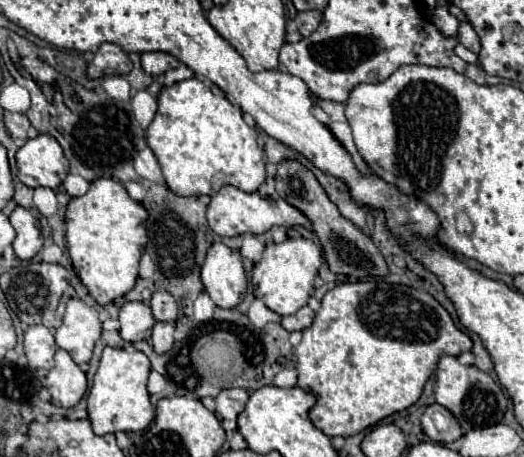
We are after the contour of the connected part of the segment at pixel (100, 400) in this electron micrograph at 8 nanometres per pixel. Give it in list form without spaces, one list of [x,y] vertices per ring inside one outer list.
[[[128,342],[126,349],[105,347],[101,355],[99,369],[93,377],[93,385],[87,397],[87,413],[95,435],[107,435],[117,431],[143,431],[155,417],[155,409],[149,403],[147,377],[151,365],[145,353],[135,349]]]

